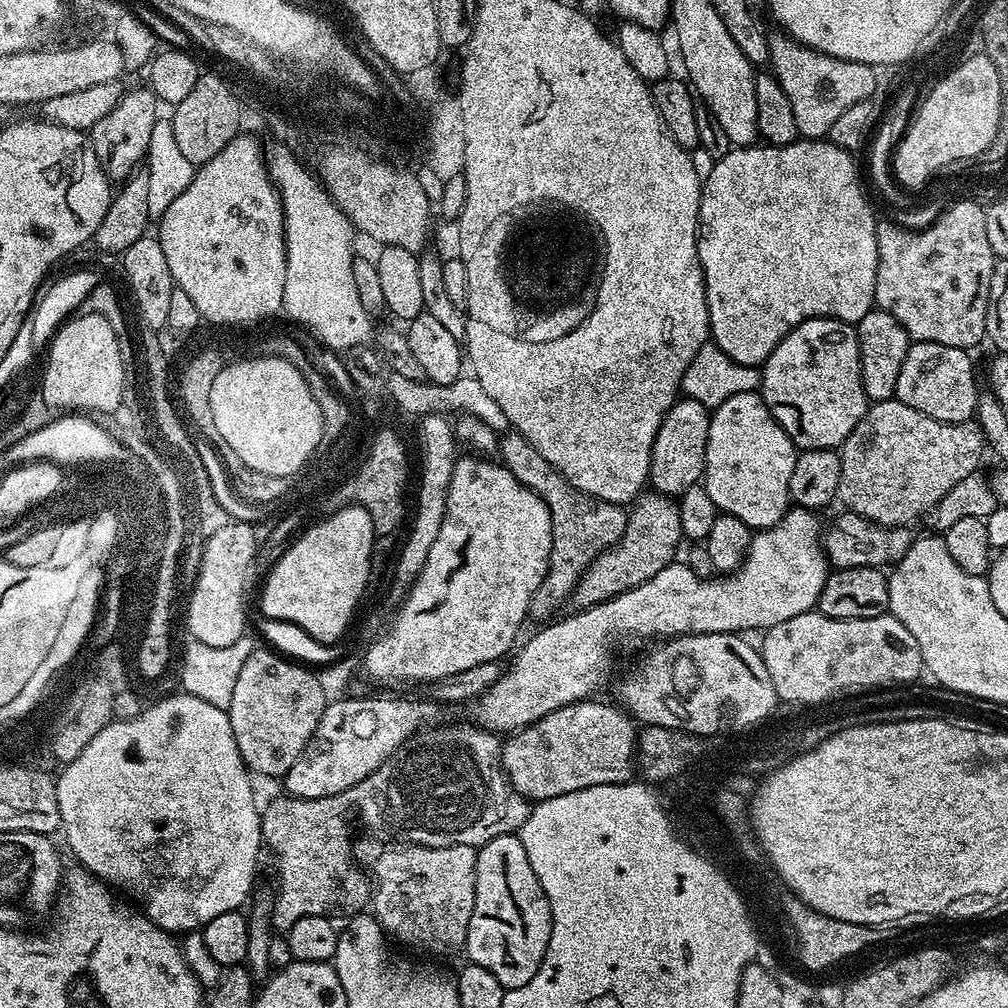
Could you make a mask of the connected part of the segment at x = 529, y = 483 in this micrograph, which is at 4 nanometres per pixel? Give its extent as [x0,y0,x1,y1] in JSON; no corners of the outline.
[498,433,628,622]

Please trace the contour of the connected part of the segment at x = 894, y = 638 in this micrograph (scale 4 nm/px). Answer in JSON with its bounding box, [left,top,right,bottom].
[762,610,925,704]

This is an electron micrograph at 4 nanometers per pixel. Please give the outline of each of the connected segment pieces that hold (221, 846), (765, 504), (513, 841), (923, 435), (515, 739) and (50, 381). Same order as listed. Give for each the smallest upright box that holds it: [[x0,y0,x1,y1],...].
[[55,694,262,934],[702,391,798,530],[464,835,552,989],[839,398,986,527],[500,698,638,802],[42,315,122,414]]

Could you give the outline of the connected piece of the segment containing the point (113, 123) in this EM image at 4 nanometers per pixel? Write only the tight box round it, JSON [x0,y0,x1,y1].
[90,87,158,181]

